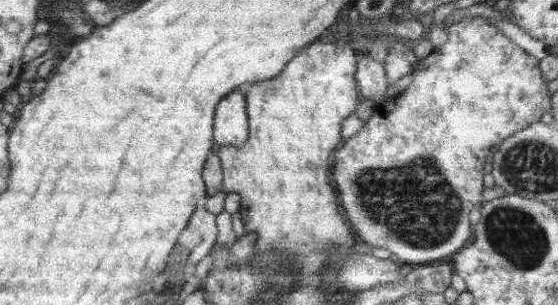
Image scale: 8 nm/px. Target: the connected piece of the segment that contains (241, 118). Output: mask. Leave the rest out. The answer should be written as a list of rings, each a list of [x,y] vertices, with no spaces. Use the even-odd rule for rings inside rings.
[[[238,89],[225,95],[216,106],[213,126],[215,143],[242,146],[248,138],[245,96]]]

